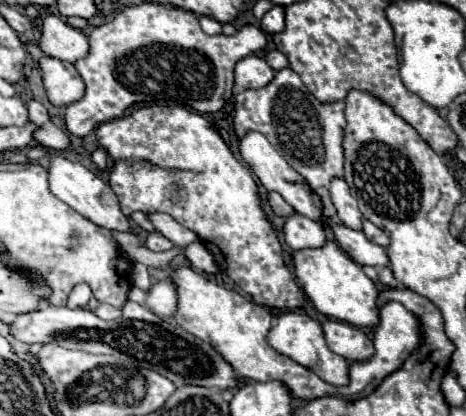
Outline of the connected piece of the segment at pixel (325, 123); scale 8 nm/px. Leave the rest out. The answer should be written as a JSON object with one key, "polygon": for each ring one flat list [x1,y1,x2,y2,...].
{"polygon":[[283,68,267,86,259,90,245,90,235,96,233,128,239,140,251,130,261,132,289,162,289,166,305,178,307,186,321,198,323,218,331,220,335,216,335,208,329,198,329,182,333,178,343,178,343,110,343,100,333,104,319,102,301,82,297,72]]}

